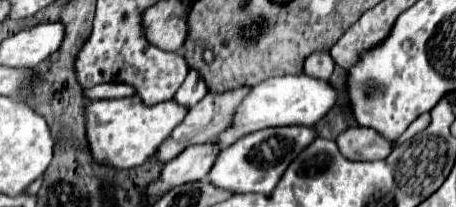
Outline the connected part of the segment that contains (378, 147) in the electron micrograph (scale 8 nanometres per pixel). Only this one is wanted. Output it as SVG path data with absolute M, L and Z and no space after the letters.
M347 128L337 136L341 154L349 160L383 160L393 152L393 142L371 128Z

